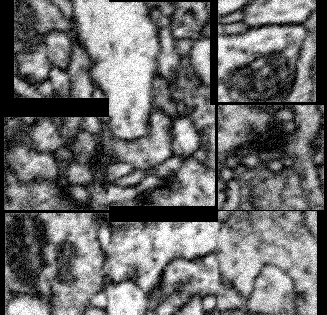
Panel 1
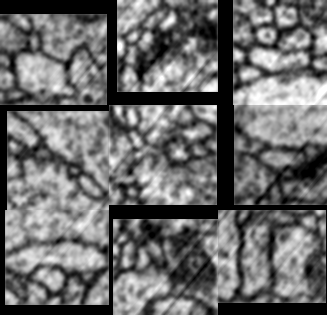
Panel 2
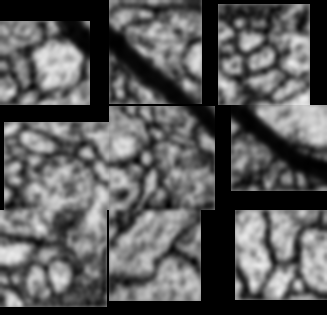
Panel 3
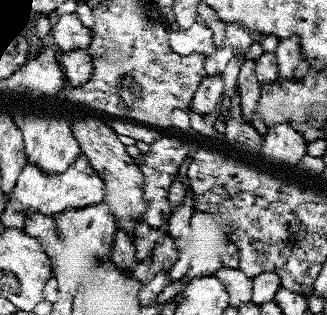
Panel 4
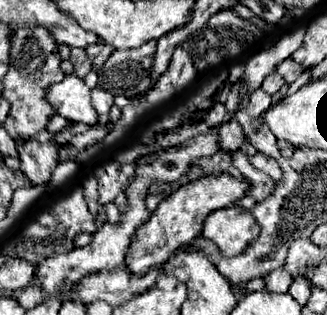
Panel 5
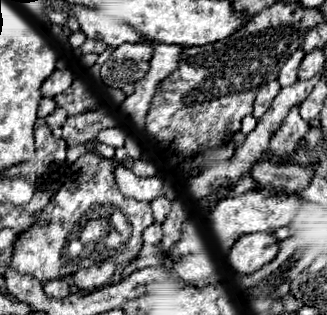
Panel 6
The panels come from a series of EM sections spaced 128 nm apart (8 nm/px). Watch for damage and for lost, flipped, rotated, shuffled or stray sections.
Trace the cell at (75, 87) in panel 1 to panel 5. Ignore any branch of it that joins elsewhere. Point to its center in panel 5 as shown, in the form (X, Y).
(292, 73)

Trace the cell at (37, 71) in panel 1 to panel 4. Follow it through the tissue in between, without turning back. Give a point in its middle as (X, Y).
(292, 306)

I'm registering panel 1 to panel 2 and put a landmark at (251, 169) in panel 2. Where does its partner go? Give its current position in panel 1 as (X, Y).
(176, 56)

